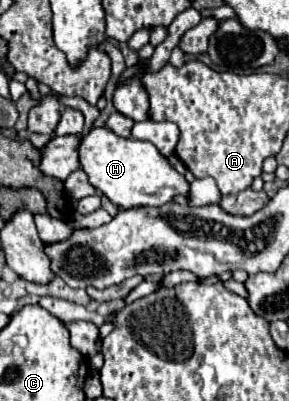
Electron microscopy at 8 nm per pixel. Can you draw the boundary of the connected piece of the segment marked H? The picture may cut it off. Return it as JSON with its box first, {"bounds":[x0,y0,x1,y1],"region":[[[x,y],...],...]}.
{"bounds":[79,126,187,208],"region":[[[93,126],[79,142],[79,166],[89,176],[89,184],[101,190],[119,208],[131,206],[161,206],[171,202],[175,194],[187,194],[187,180],[177,174],[165,156],[151,142],[121,138],[107,126]]]}

